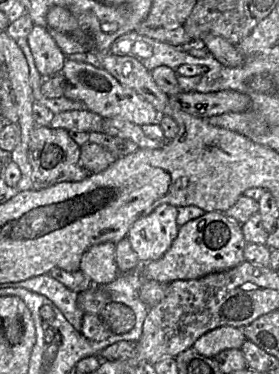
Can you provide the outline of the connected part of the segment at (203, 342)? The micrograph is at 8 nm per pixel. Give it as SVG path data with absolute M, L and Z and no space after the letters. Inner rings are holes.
M223 326L202 335L193 345L193 349L208 358L214 358L227 349L241 349L246 336L240 328Z

